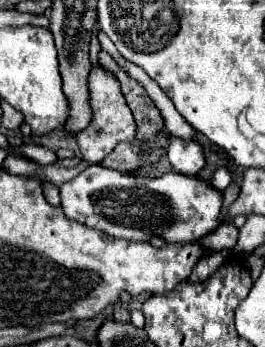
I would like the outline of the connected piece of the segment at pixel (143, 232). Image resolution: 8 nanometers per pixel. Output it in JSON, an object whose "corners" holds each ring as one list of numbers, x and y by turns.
{"corners":[[92,165,58,189,62,209,68,219,100,229,118,239,148,241,152,235,158,235,168,243,192,243,220,225,222,193,198,177,180,173,166,173,162,177,148,179]]}

